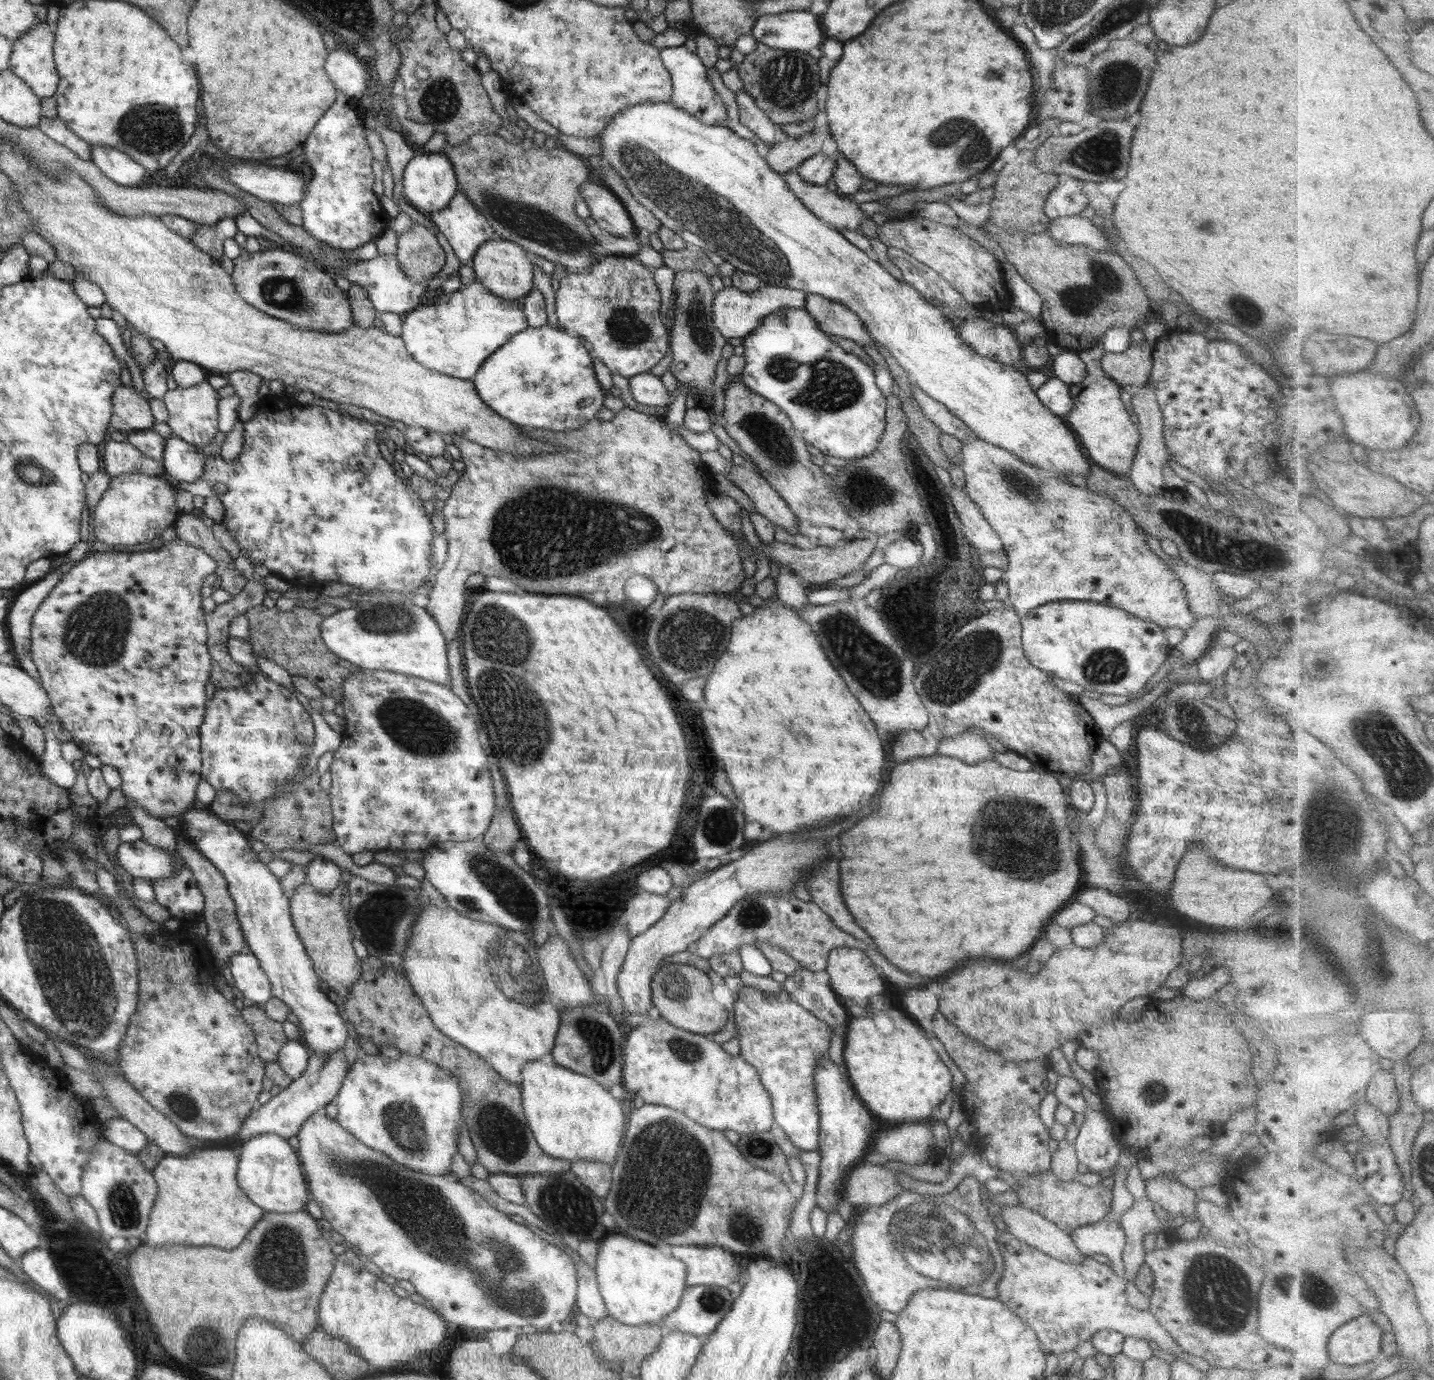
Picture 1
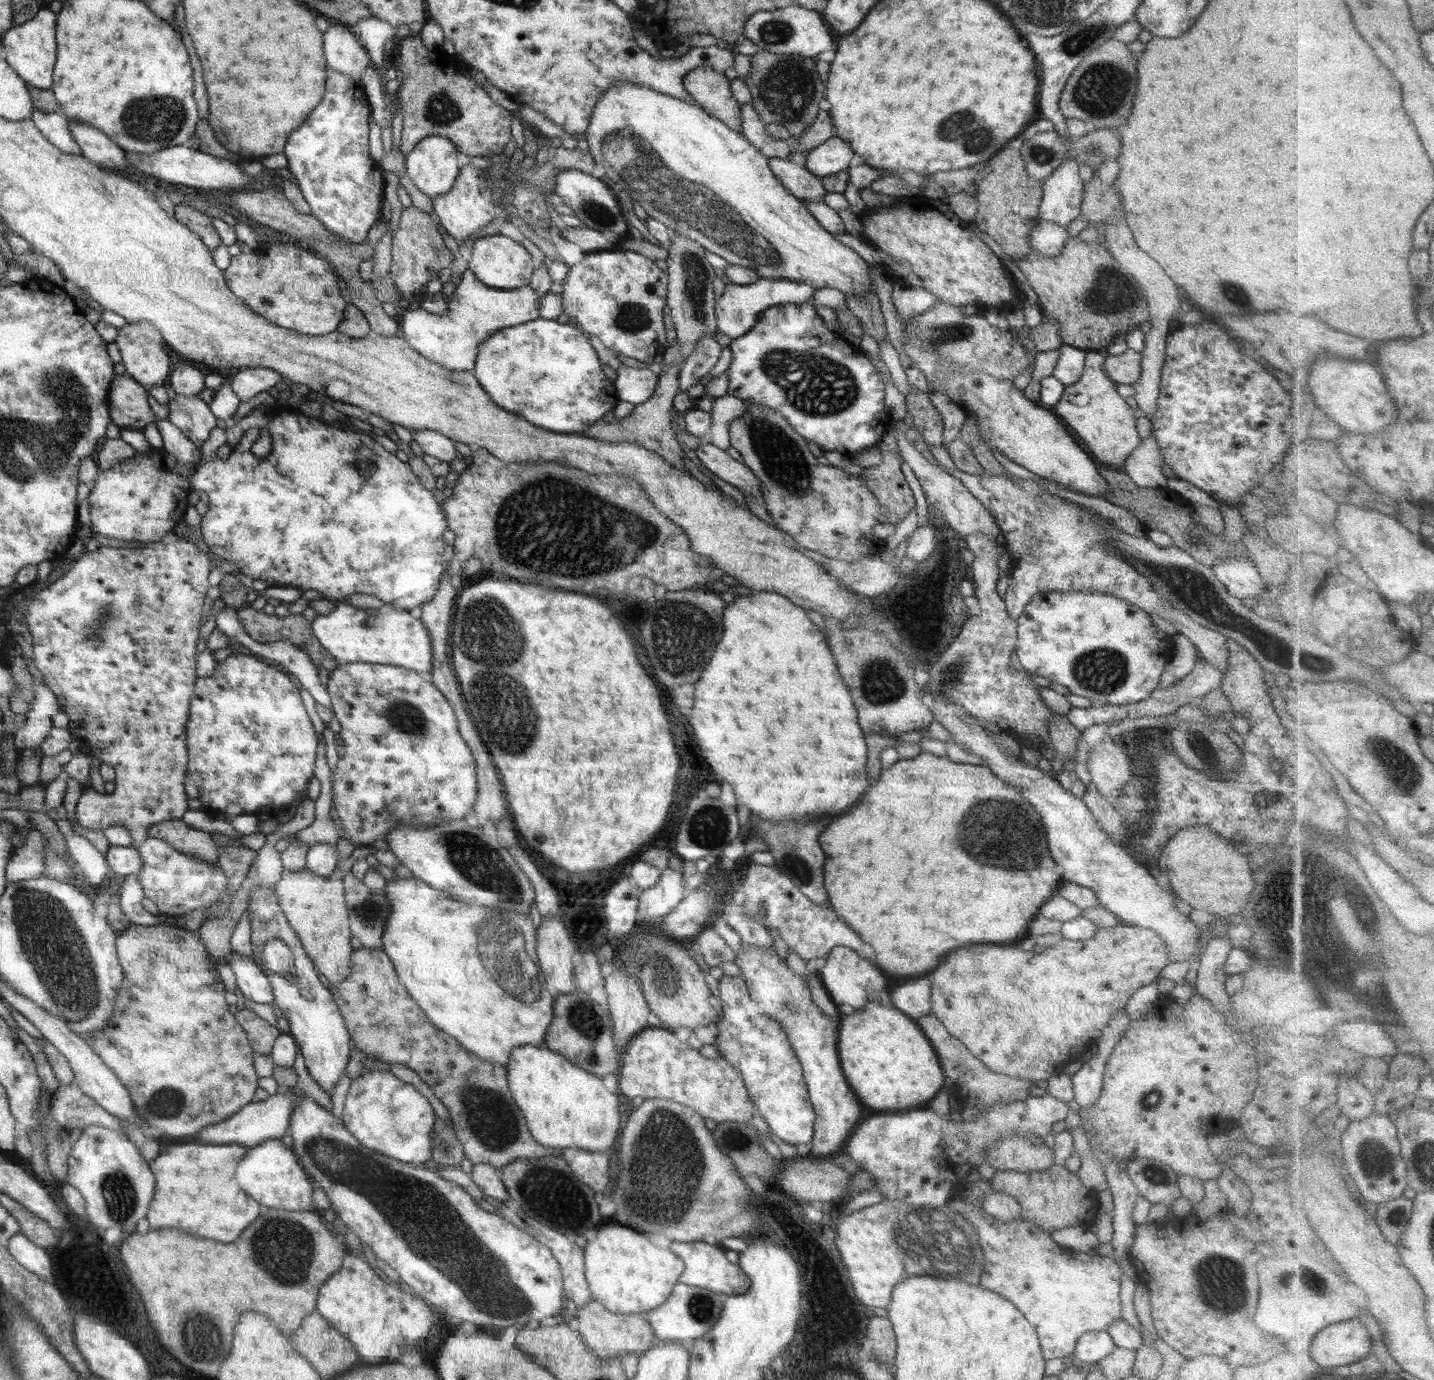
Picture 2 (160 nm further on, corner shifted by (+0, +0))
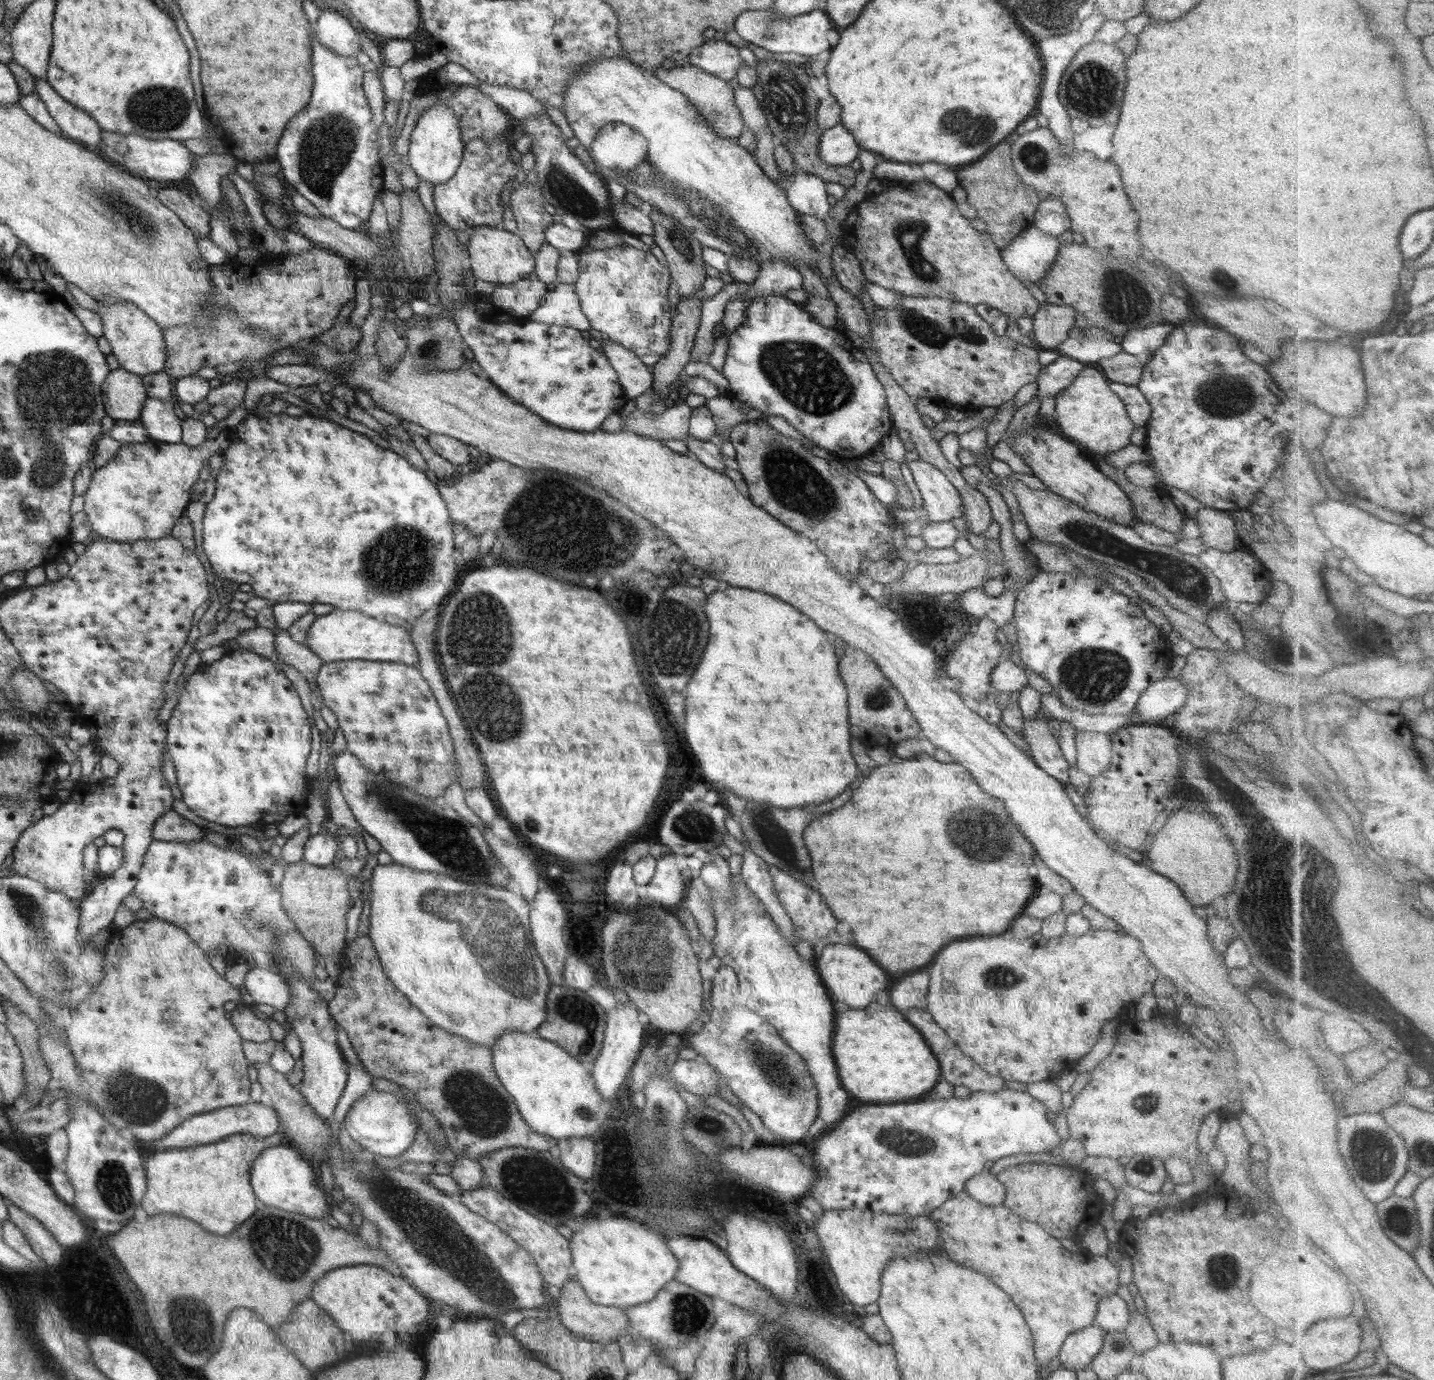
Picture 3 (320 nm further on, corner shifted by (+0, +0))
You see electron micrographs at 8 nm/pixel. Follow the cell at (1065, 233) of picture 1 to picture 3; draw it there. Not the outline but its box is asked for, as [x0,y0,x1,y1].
[1001,227,1064,284]

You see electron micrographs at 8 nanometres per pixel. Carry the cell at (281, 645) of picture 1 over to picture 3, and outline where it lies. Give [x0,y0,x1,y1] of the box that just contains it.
[193,609,258,651]

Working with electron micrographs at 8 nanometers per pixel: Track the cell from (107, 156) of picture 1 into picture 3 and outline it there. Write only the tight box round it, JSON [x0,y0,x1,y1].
[35,78,101,150]

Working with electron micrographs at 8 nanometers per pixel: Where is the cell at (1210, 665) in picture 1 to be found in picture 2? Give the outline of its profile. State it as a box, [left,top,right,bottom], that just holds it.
[1151,659,1224,702]

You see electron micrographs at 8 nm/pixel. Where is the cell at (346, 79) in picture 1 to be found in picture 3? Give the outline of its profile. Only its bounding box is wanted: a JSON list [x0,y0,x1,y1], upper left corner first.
[313,5,363,57]

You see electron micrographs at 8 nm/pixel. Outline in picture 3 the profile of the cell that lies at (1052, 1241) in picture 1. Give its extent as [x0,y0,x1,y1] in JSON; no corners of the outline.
[964,1170,1006,1206]

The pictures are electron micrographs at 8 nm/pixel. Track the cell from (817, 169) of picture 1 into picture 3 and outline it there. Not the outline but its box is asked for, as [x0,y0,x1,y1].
[819,123,861,166]

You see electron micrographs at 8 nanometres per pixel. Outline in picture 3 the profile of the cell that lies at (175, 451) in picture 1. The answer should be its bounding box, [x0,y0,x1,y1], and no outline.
[140,397,182,444]

